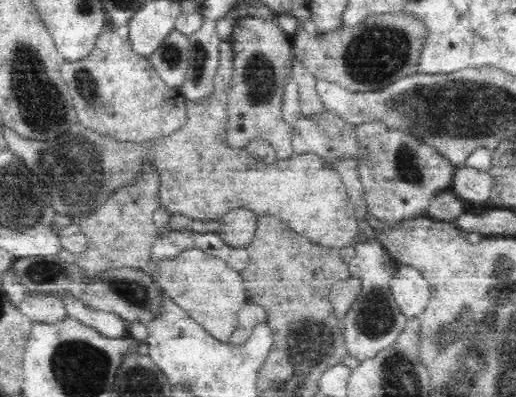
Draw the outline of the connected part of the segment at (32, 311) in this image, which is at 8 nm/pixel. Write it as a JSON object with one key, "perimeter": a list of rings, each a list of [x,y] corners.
{"perimeter":[[[28,288],[17,306],[32,322],[62,321],[67,314],[58,292],[38,291],[38,288]]]}

